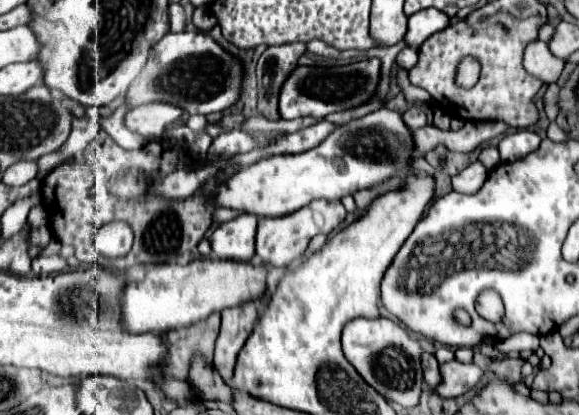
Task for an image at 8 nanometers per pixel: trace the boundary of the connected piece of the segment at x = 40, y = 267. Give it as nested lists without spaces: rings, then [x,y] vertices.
[[[51,255],[45,259],[37,259],[33,261],[33,275],[53,275],[53,273],[63,273],[69,271],[69,263],[59,257],[59,255]]]

